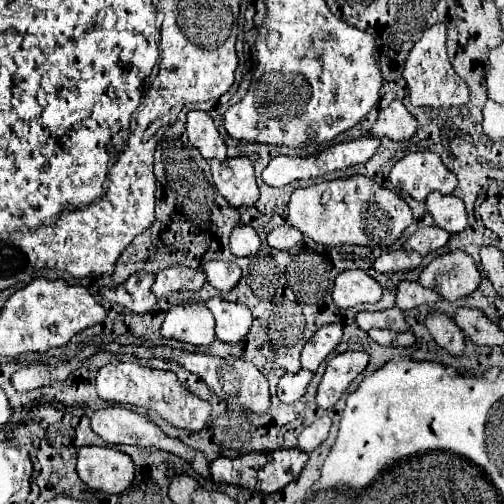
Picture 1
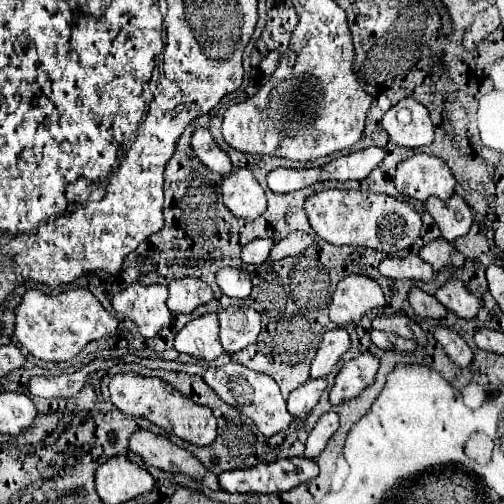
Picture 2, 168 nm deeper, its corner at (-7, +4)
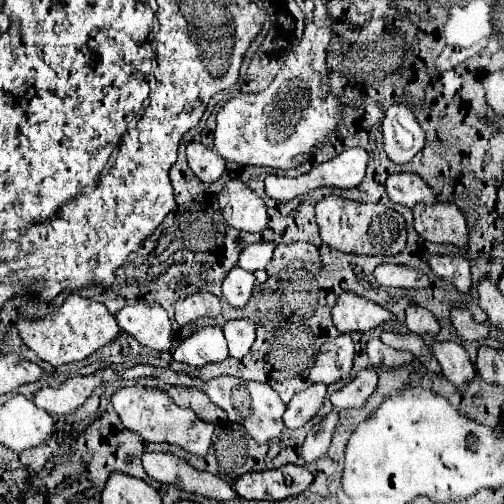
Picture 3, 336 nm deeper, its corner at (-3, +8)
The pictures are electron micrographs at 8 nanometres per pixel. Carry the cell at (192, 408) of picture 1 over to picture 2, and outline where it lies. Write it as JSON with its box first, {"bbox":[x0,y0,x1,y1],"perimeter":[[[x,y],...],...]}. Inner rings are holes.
{"bbox":[110,372,216,446],"perimeter":[[[124,372],[124,374],[114,374],[110,378],[110,400],[126,414],[134,416],[144,416],[150,422],[158,424],[166,432],[198,446],[208,446],[216,438],[216,418],[210,408],[200,406],[192,402],[186,396],[180,396],[172,384],[152,378],[152,376],[140,376],[136,372]]]}

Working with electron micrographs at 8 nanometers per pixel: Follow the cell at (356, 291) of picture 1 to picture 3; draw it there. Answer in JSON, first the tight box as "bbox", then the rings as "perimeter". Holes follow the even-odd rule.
{"bbox":[332,292,396,334],"perimeter":[[[344,292],[332,308],[332,320],[342,334],[350,334],[368,332],[384,324],[394,324],[396,316],[362,296]]]}

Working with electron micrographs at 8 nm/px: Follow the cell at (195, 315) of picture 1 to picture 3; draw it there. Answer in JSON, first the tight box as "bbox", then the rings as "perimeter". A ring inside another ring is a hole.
{"bbox":[172,326,228,368],"perimeter":[[[210,326],[198,330],[194,336],[186,338],[172,354],[176,362],[184,362],[194,368],[202,368],[212,362],[222,362],[228,358],[226,338],[220,328]]]}

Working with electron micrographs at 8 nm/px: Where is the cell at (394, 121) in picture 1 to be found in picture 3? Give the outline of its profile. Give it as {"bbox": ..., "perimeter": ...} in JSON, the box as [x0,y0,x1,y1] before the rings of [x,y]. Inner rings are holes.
{"bbox":[382,104,426,164],"perimeter":[[[394,104],[386,110],[382,122],[384,152],[392,164],[410,162],[426,142],[424,130],[416,122],[412,110],[402,104]]]}

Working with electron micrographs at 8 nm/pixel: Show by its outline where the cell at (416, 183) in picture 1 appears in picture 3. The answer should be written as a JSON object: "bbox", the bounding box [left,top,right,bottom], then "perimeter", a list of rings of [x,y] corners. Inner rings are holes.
{"bbox":[386,174,434,208],"perimeter":[[[390,174],[386,182],[386,196],[394,204],[414,208],[416,204],[434,204],[434,192],[418,174]]]}

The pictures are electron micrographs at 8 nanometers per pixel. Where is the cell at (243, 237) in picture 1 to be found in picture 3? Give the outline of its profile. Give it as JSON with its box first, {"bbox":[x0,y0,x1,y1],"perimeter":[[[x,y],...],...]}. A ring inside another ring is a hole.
{"bbox":[238,242,274,272],"perimeter":[[[258,242],[258,244],[250,244],[248,248],[244,248],[244,252],[240,254],[240,262],[238,266],[248,270],[248,272],[256,272],[256,270],[266,270],[266,266],[272,260],[272,252],[274,252],[274,244],[272,242]]]}

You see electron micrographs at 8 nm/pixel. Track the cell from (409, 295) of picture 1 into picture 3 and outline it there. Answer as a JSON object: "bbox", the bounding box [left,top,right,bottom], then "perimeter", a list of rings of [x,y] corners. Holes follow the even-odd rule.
{"bbox":[404,306,440,336],"perimeter":[[[410,306],[406,310],[406,320],[404,322],[406,322],[410,332],[420,334],[420,336],[424,336],[424,334],[436,336],[440,332],[440,326],[438,326],[436,318],[432,316],[432,312],[428,312],[428,310],[420,308],[420,306]]]}

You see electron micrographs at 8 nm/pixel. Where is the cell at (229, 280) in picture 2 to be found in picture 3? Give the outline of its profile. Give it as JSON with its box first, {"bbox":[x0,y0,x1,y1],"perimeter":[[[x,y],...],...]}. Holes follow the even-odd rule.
{"bbox":[222,268,256,308],"perimeter":[[[232,268],[232,272],[224,278],[222,290],[224,298],[234,308],[244,308],[252,296],[252,290],[256,286],[256,278],[252,272],[244,272],[242,268]]]}

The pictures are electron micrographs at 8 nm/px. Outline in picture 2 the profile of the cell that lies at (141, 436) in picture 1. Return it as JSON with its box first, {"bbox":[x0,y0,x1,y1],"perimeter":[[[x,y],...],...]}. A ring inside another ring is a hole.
{"bbox":[130,428,220,490],"perimeter":[[[140,428],[130,436],[130,450],[134,454],[138,454],[150,466],[168,470],[172,474],[178,474],[178,472],[188,474],[188,476],[204,482],[204,486],[208,486],[210,490],[220,490],[220,484],[218,484],[218,478],[214,476],[214,472],[204,468],[200,464],[200,460],[196,456],[192,456],[192,452],[174,444],[170,438],[164,438],[160,434]]]}

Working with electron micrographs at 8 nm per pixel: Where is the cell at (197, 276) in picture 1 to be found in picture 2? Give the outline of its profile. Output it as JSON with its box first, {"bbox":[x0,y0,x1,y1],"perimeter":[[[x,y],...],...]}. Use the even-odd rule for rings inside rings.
{"bbox":[168,278,212,312],"perimeter":[[[180,278],[168,284],[168,308],[172,312],[192,312],[196,306],[212,300],[212,288],[200,278]]]}

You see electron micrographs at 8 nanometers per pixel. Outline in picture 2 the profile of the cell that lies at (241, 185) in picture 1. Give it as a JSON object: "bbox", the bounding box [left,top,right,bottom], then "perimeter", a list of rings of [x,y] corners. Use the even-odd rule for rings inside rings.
{"bbox":[222,168,266,220],"perimeter":[[[240,168],[222,180],[224,204],[244,220],[254,220],[266,210],[266,196],[250,168]]]}

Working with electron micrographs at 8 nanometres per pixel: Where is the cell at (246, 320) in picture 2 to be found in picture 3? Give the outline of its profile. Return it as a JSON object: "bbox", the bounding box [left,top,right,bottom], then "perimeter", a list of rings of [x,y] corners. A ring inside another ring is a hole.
{"bbox":[222,320,256,360],"perimeter":[[[232,320],[232,322],[226,322],[222,330],[228,340],[230,356],[238,360],[248,354],[248,350],[256,340],[256,324],[252,320]]]}

